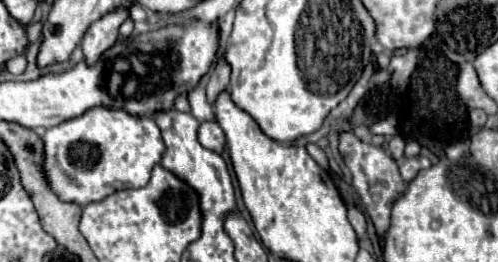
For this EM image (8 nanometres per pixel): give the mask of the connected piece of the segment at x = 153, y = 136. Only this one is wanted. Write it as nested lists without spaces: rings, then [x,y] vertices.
[[[93,107],[85,115],[63,121],[57,127],[47,129],[43,135],[43,173],[49,189],[65,203],[77,203],[81,207],[103,201],[121,189],[137,189],[147,185],[151,169],[161,161],[165,153],[165,143],[161,139],[161,131],[151,117],[131,117],[125,111]]]

